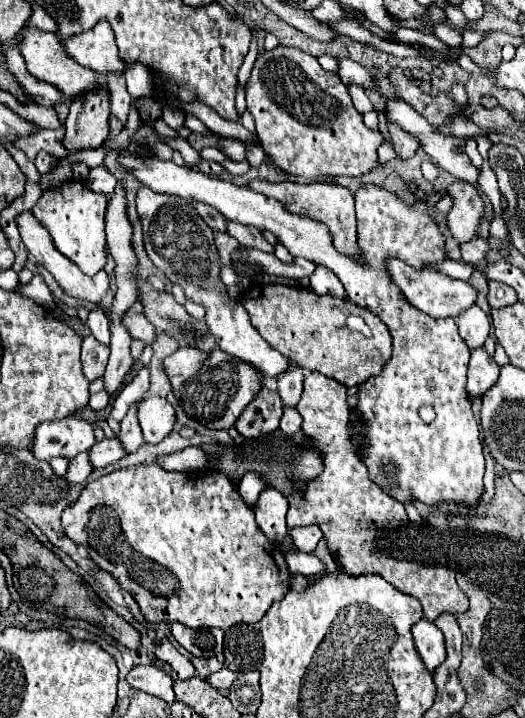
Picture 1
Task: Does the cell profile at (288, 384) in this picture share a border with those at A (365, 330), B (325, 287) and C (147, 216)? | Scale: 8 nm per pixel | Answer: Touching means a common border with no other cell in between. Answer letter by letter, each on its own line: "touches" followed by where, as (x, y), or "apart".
A: touches (298, 365)
B: apart
C: touches (284, 371)

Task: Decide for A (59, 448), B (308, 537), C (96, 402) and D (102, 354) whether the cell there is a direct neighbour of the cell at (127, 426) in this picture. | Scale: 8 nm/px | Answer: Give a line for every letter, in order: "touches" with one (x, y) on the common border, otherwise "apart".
A: apart
B: apart
C: apart
D: apart

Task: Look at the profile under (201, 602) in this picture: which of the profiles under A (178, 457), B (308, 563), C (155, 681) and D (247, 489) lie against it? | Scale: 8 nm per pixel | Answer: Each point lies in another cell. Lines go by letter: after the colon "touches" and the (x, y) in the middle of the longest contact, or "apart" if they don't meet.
A: touches (177, 470)
B: touches (288, 567)
C: apart
D: touches (242, 498)

